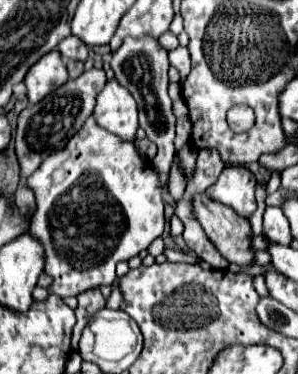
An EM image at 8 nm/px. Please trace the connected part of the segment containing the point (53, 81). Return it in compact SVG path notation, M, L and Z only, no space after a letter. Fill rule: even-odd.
M53 49L53 53L49 53L49 57L43 57L41 61L37 61L37 65L33 65L33 69L29 69L29 73L25 77L29 103L31 105L39 103L53 89L61 87L65 81L67 81L67 69L65 69L63 59L57 53L57 49Z

